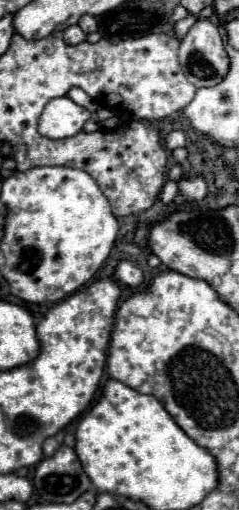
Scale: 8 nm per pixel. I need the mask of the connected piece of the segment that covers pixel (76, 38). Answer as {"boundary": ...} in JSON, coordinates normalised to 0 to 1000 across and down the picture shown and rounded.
{"boundary":[[[326,49],[285,53],[285,57],[276,57],[259,69],[268,69],[268,80],[276,80],[285,88],[326,88],[326,84],[360,80],[360,69],[343,65],[343,57],[326,57]]]}

